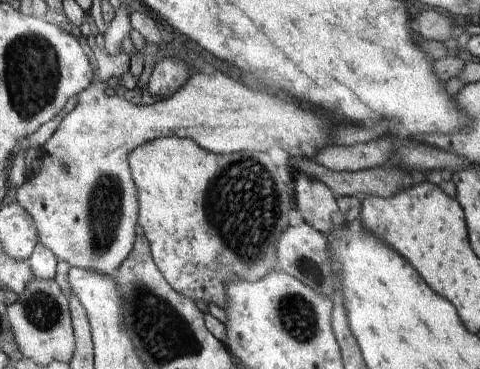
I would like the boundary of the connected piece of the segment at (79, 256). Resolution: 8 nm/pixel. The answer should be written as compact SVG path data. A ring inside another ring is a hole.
M81 35L79 44L90 61L93 80L78 95L77 103L60 122L53 136L44 145L38 175L26 177L16 191L16 201L32 216L39 242L71 268L80 268L113 276L120 264L128 257L135 242L139 205L137 189L131 176L128 156L139 145L147 141L172 137L193 139L202 149L215 154L231 154L244 150L267 152L274 146L284 149L294 158L314 159L317 151L329 143L331 124L312 111L302 109L292 101L276 99L268 93L258 93L236 81L226 71L211 74L193 71L184 85L169 98L152 104L134 104L120 94L106 95L107 83L98 77L98 63L90 55L92 50L87 37Z

